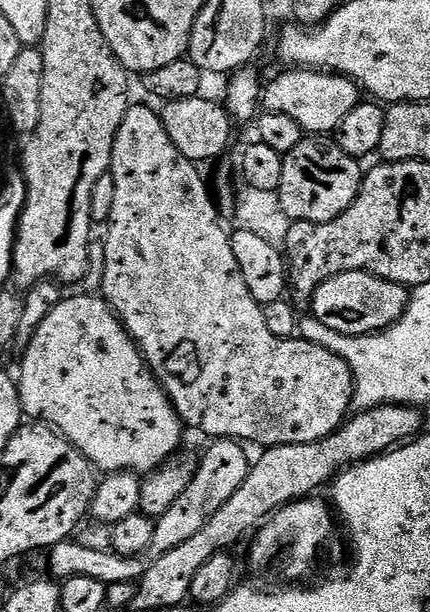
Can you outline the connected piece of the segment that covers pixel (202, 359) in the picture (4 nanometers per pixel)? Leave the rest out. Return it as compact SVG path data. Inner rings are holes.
M131 103L124 114L124 122L120 122L120 130L112 146L109 174L116 182L116 199L112 202L112 214L104 228L107 232L106 288L114 292L116 299L122 300L122 309L119 307L116 315L126 328L126 333L138 345L146 367L156 377L159 386L166 391L166 397L178 411L178 416L187 429L195 428L196 431L210 436L209 438L229 438L239 442L251 440L252 443L262 444L266 448L274 448L278 444L311 444L325 436L331 436L342 427L352 408L354 380L349 366L331 350L301 338L277 337L268 330L263 305L252 298L248 285L244 282L244 274L240 274L240 262L236 262L236 254L232 254L231 233L225 232L221 222L214 217L216 204L212 199L211 189L210 192L206 189L198 170L199 165L180 154L175 143L168 138L159 113L155 110L153 112L146 104Z

